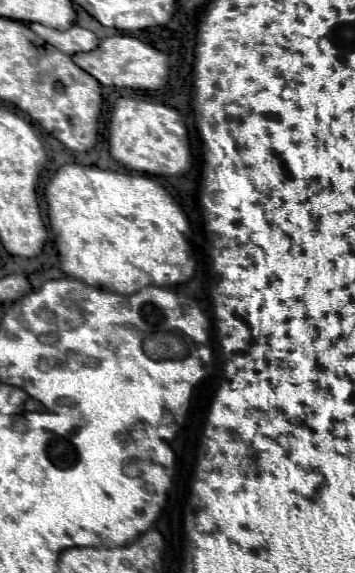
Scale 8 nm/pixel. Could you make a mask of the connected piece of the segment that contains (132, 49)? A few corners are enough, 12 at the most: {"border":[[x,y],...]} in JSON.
{"border":[[112,33],[72,59],[102,85],[160,89],[168,57]]}

